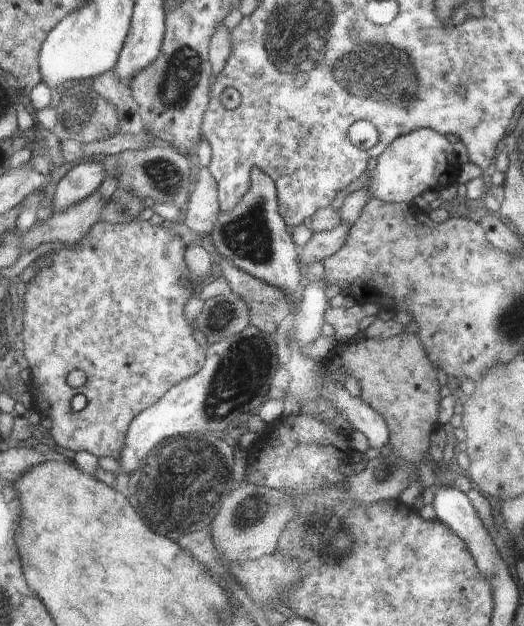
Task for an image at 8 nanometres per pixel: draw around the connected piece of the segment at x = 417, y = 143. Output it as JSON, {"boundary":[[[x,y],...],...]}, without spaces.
{"boundary":[[[422,128],[394,139],[377,157],[376,167],[369,175],[368,189],[372,198],[385,202],[412,204],[414,197],[422,196],[425,190],[441,190],[449,183],[456,183],[459,178],[461,163],[454,153],[453,144],[444,134],[430,128]]]}

